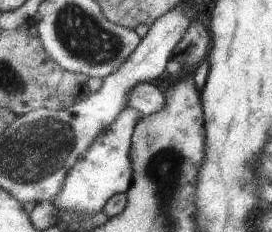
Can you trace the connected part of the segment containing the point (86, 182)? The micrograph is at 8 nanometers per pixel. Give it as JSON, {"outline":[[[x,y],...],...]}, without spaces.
{"outline":[[[127,106],[105,131],[94,139],[89,150],[69,169],[61,191],[50,199],[58,213],[98,214],[109,198],[125,193],[133,181],[133,164],[130,162],[129,151],[134,127],[140,116],[136,109]]]}

